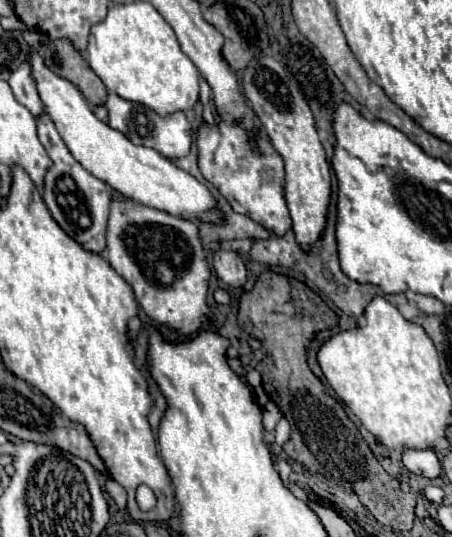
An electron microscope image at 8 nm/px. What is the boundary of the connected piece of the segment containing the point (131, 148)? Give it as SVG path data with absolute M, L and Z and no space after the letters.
M38 53L30 57L32 63L32 77L38 87L38 95L52 117L58 133L62 135L64 143L68 145L74 159L88 169L92 175L108 183L112 189L120 191L128 199L166 211L170 215L180 215L186 219L204 219L204 221L218 221L220 211L216 211L216 201L210 195L208 187L198 183L190 173L178 169L170 159L162 157L158 151L148 147L134 145L126 135L112 129L108 123L94 117L82 93L66 79L54 75Z

